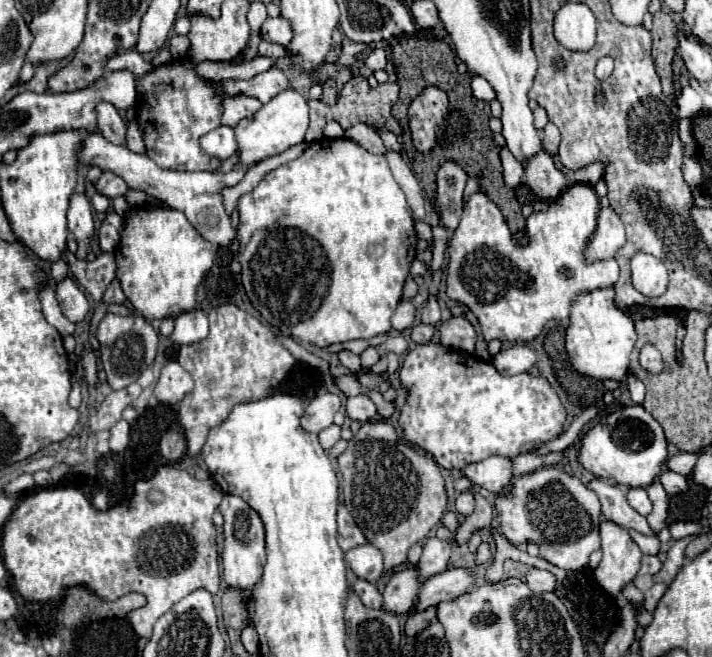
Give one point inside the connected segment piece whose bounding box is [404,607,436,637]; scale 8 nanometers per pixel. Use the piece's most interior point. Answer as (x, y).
(417, 621)

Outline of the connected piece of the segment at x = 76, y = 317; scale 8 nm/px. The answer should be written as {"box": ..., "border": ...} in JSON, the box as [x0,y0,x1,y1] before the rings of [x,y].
{"box":[56,277,90,323],"border":[[[66,277],[64,281],[60,281],[56,285],[56,297],[58,297],[58,303],[60,303],[66,319],[70,319],[72,323],[84,321],[90,305],[88,305],[84,291],[78,287],[78,283],[74,279]]]}

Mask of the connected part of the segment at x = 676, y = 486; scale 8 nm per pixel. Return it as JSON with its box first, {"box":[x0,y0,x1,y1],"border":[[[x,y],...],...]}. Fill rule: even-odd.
{"box":[658,471,688,495],"border":[[[664,471],[658,481],[664,485],[664,489],[666,489],[668,495],[676,495],[676,493],[682,493],[682,491],[688,489],[686,477],[684,475],[678,475],[674,471]]]}

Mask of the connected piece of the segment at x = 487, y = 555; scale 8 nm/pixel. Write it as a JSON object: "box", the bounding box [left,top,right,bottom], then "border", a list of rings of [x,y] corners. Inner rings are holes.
{"box":[476,541,492,565],"border":[[[482,541],[476,551],[476,565],[484,565],[492,559],[492,541]]]}

